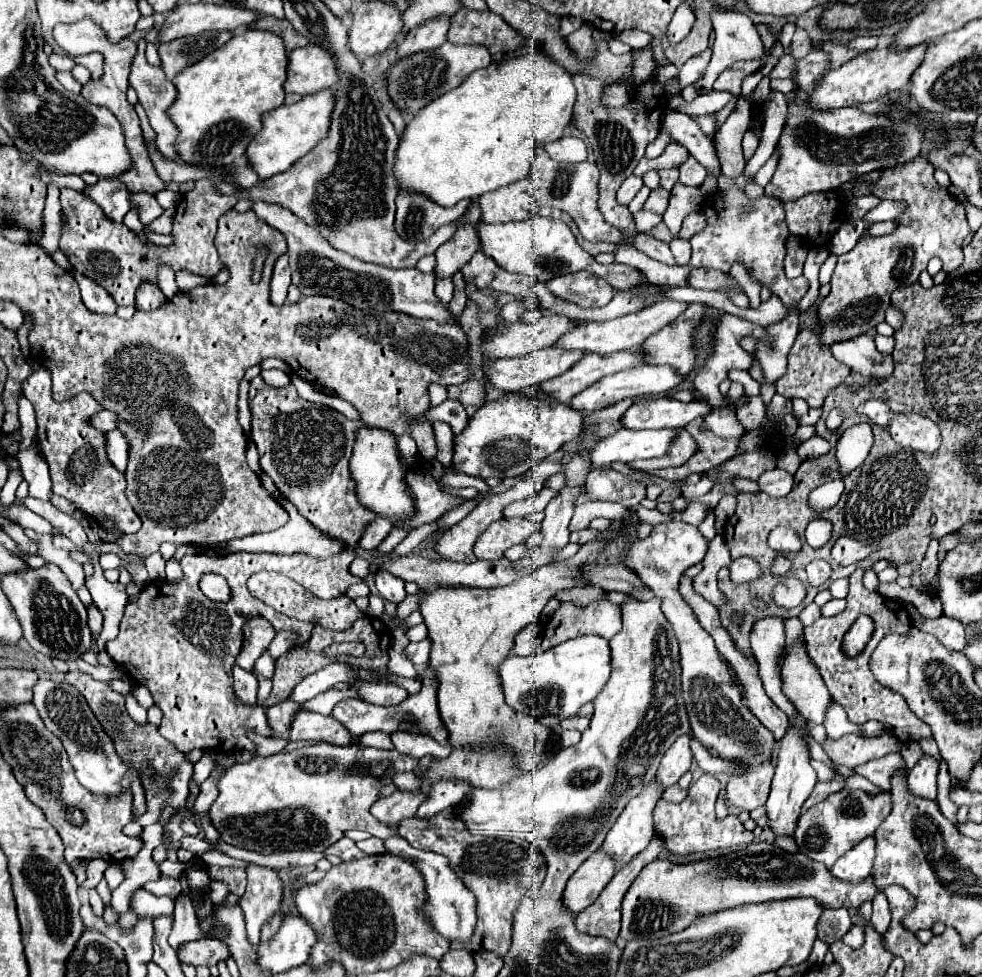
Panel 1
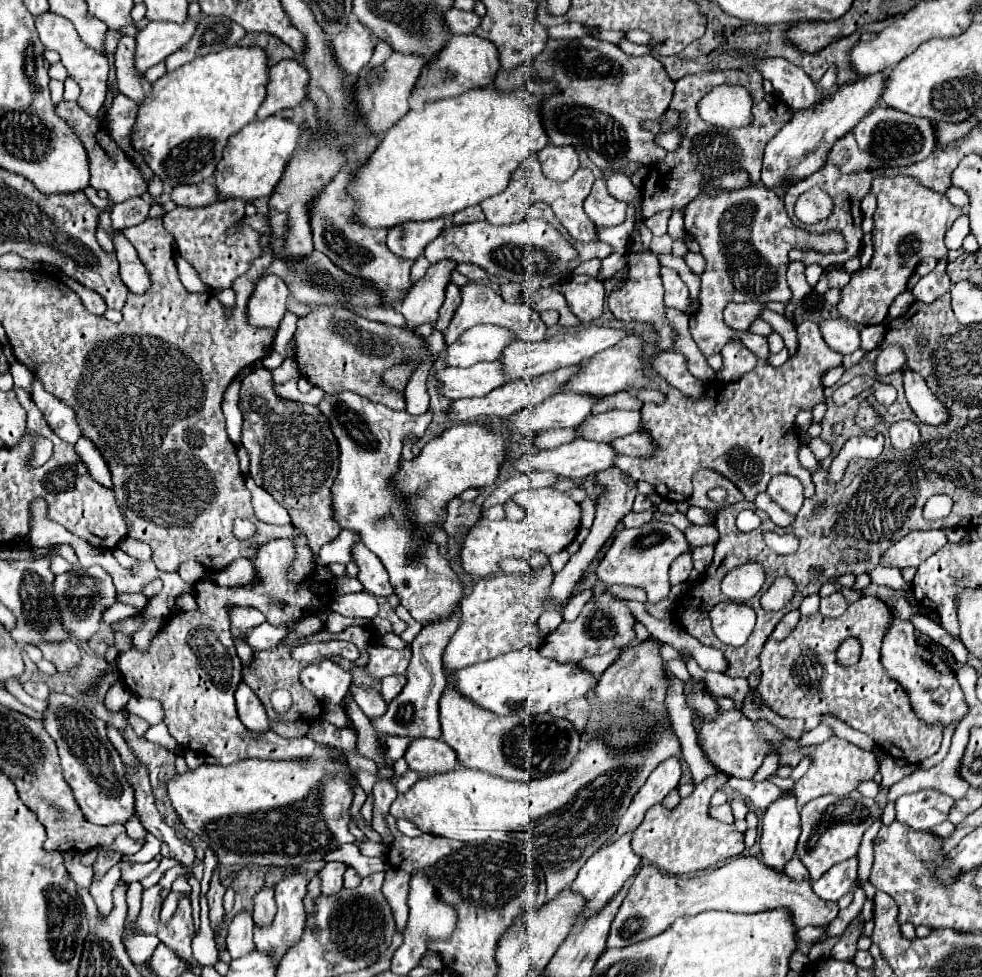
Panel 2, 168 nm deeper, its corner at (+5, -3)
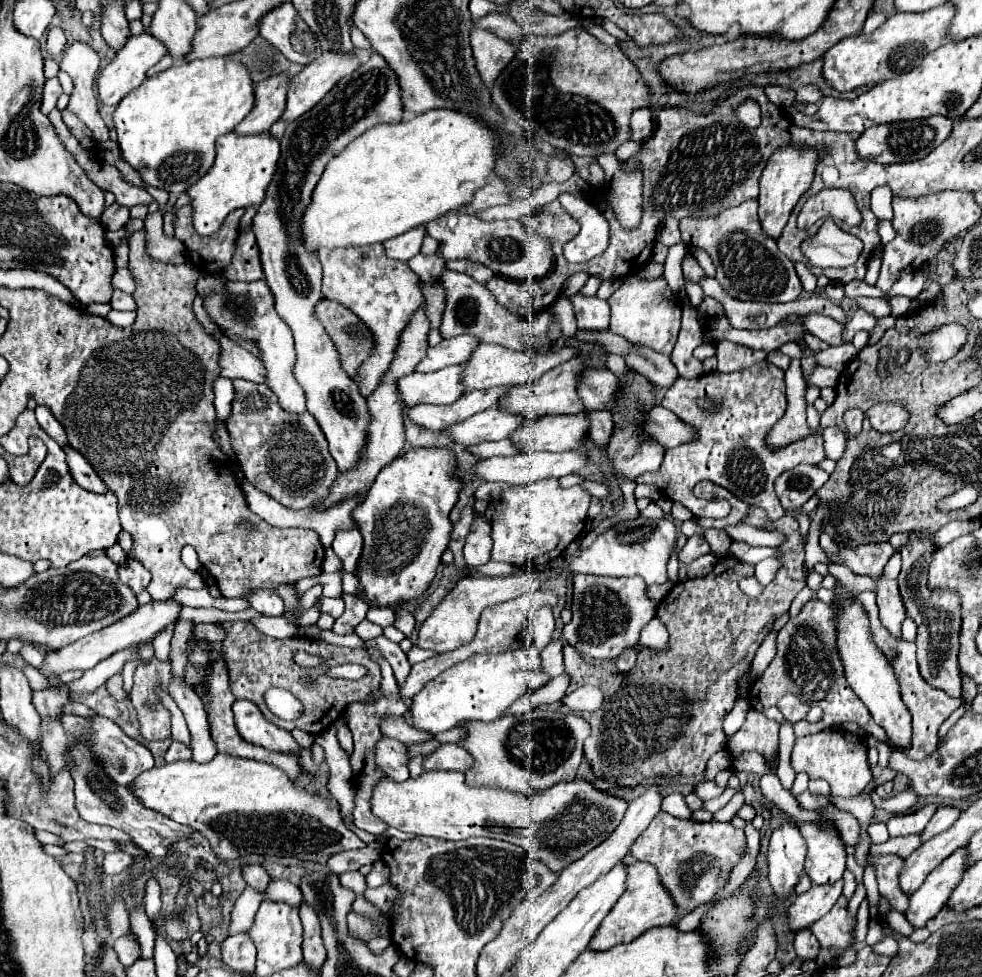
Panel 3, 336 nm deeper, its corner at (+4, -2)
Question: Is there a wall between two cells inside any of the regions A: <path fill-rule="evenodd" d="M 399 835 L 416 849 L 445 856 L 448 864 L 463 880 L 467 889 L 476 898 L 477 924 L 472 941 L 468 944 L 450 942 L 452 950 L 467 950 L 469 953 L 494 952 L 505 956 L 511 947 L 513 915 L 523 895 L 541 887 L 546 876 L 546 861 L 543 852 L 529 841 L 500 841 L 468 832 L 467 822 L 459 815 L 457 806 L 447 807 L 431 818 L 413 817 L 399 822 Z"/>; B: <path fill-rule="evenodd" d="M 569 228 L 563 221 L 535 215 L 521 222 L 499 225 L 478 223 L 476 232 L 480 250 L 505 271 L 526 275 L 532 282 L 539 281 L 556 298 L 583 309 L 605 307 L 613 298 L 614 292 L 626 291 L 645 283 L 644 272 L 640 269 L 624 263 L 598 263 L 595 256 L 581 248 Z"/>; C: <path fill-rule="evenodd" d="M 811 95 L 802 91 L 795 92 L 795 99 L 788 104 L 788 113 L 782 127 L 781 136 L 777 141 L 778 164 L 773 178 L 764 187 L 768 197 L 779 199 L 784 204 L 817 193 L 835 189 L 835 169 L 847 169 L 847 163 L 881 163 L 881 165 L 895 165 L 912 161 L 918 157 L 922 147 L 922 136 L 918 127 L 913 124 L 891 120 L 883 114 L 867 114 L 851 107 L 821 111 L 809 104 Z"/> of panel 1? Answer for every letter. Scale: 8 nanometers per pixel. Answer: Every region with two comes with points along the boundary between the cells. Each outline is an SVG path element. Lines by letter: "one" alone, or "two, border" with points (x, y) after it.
A: one
B: two, border (543, 283), (553, 276), (578, 270), (589, 270), (600, 276), (614, 291)
C: one

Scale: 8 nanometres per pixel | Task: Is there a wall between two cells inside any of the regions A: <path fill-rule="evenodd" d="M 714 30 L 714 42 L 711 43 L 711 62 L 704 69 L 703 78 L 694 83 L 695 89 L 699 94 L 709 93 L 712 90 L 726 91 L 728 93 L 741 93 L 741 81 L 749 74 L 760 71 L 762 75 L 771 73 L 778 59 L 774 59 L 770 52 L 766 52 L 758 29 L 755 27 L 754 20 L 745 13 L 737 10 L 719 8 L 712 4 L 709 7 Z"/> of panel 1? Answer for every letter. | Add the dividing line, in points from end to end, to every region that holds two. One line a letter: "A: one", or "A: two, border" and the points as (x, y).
A: two, border (760, 70), (758, 59), (739, 59), (725, 68), (716, 77), (712, 89)

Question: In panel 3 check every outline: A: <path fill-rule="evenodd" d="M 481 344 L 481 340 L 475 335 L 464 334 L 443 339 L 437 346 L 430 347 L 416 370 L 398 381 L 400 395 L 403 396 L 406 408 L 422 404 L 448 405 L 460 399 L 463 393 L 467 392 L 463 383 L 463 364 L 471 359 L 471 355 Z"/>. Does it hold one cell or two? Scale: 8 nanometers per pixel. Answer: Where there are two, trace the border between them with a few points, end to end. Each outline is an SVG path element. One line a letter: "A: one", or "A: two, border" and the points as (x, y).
A: two, border (462, 365), (460, 363), (450, 364), (429, 372), (415, 370)

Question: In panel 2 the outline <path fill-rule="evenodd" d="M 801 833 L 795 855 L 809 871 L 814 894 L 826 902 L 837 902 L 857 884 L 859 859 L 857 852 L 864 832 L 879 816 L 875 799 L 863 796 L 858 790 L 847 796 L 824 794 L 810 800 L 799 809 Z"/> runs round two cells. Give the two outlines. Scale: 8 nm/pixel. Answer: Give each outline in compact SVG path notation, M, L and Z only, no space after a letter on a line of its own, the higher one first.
M854 790L847 796L824 794L814 798L799 809L799 814L801 833L795 855L798 855L798 859L809 871L811 882L815 882L835 864L857 856L864 832L879 816L879 806L875 803L875 799L863 796L858 790Z
M854 856L835 864L815 882L811 882L814 894L826 902L837 902L857 884L859 859Z

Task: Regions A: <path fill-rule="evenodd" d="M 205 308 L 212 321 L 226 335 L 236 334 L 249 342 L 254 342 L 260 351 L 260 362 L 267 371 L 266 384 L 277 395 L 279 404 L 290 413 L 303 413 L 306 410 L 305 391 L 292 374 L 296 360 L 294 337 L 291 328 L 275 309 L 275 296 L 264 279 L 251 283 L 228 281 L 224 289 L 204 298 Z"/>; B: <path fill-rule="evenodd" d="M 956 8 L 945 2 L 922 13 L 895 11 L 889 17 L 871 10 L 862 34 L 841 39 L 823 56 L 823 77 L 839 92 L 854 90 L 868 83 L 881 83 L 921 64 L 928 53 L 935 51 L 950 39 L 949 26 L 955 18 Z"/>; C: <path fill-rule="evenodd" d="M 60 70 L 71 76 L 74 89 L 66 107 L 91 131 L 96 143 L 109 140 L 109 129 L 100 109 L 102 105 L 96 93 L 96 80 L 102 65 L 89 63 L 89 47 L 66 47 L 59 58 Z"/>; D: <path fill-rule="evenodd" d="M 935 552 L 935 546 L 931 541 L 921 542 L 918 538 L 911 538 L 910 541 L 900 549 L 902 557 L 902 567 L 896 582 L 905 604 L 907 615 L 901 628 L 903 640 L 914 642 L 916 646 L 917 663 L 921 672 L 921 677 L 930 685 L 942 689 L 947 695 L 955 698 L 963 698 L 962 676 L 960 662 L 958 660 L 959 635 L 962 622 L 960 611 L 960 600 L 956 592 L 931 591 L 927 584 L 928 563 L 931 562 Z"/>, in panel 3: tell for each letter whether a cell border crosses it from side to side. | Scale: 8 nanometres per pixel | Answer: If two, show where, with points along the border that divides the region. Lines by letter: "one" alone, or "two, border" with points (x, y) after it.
A: one
B: two, border (888, 18), (870, 34), (862, 34)
C: one
D: two, border (908, 615), (916, 625), (914, 641)

